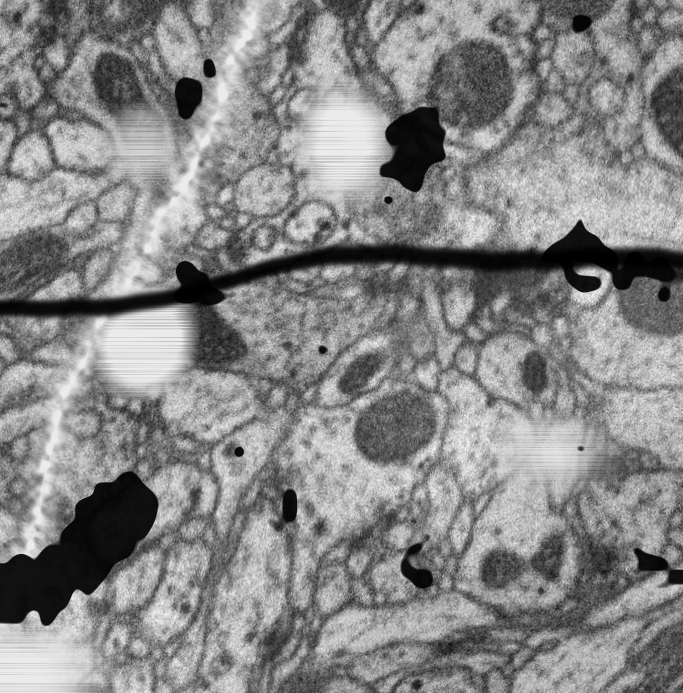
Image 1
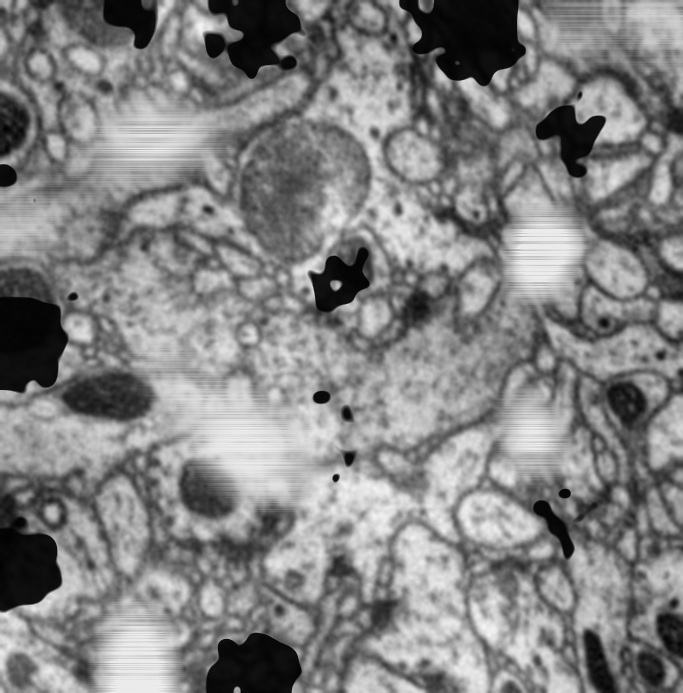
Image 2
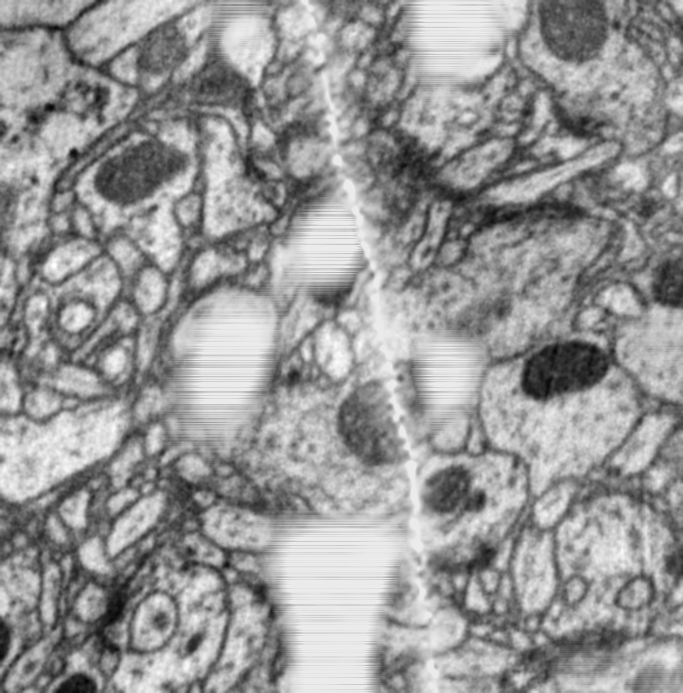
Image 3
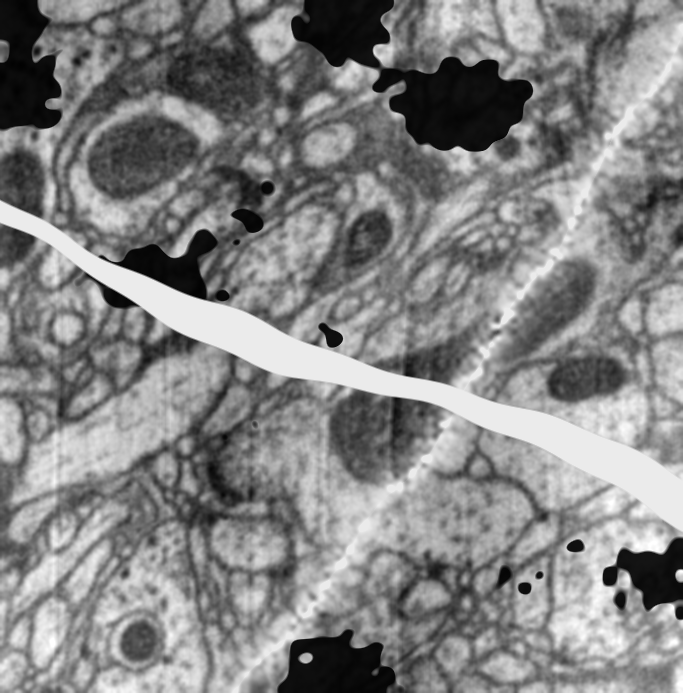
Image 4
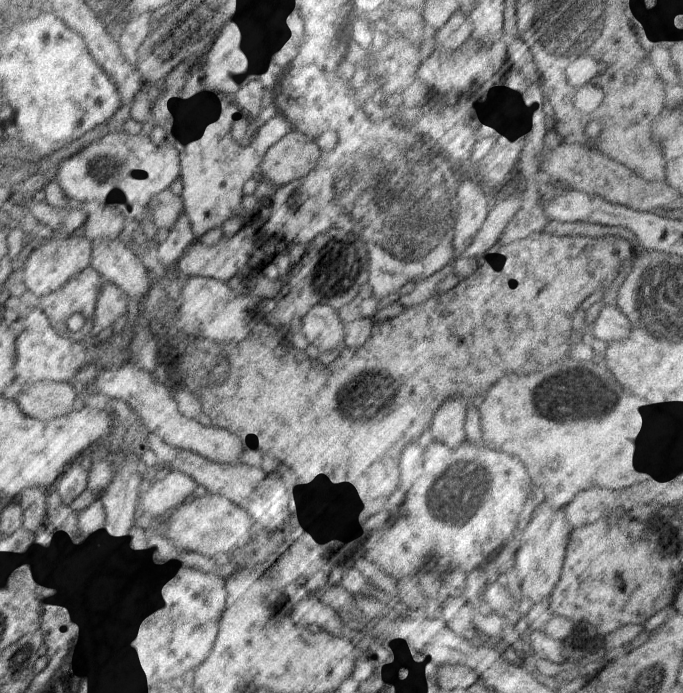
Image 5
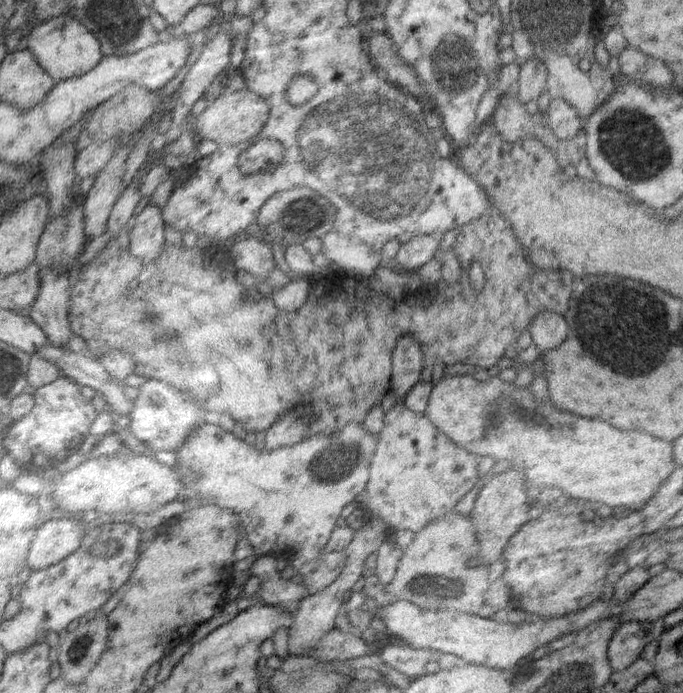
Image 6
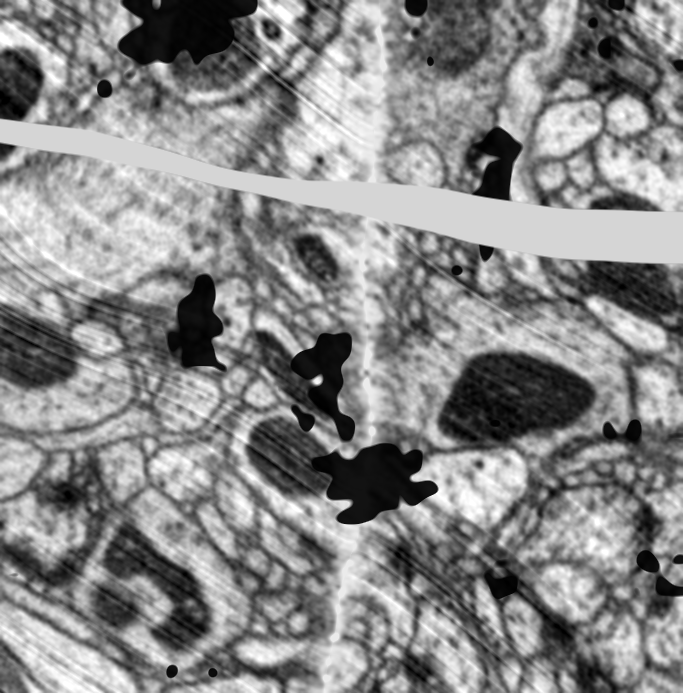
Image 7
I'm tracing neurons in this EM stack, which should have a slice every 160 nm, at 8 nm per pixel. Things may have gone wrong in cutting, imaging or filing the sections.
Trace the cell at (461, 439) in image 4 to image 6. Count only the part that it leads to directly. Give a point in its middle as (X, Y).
(406, 370)

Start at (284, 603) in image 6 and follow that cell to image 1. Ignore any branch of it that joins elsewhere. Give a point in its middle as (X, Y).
(333, 586)

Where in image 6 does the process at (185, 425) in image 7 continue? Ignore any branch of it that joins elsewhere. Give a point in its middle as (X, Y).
(624, 469)

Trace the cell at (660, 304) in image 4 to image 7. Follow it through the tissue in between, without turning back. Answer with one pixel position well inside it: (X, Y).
(99, 340)

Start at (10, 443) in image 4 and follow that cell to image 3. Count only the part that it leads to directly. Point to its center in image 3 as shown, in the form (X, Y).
(1, 388)

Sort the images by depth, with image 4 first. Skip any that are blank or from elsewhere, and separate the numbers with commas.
4, 3, 5, 2, 6, 1, 7

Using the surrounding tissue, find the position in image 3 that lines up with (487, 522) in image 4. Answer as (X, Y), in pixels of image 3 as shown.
(487, 513)

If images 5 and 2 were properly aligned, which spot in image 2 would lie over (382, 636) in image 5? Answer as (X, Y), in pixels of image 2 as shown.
(294, 632)

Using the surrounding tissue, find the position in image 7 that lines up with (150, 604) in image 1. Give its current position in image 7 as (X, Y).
(528, 652)

